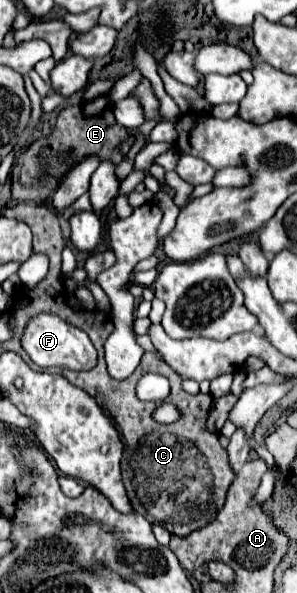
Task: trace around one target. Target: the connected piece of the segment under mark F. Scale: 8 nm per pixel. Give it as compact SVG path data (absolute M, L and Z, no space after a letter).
M41 313L41 315L33 317L25 329L21 343L23 343L23 349L29 353L29 357L33 359L33 363L37 363L43 369L69 367L75 371L83 371L83 369L93 369L97 365L97 351L95 351L93 343L89 341L87 333L79 331L77 327L73 327L69 323L59 321L55 315Z

